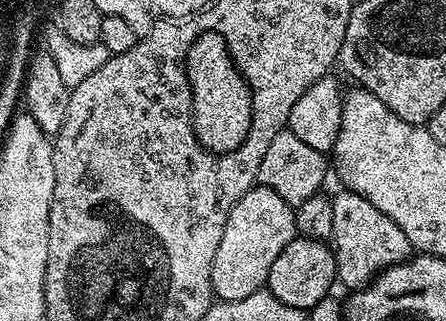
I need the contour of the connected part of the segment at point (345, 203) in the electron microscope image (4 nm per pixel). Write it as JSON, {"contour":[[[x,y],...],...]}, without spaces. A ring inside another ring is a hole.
{"contour":[[[340,190],[337,196],[331,197],[331,202],[333,206],[333,232],[330,247],[336,256],[336,279],[341,285],[344,283],[348,290],[364,288],[374,277],[379,276],[387,268],[398,266],[403,260],[407,260],[413,255],[414,249],[410,238],[406,238],[406,234],[402,234],[402,230],[398,230],[398,226],[394,226],[394,222],[390,222],[390,218],[386,218],[386,214],[382,214],[382,210],[378,210],[378,206],[366,202],[366,198],[347,190]]]}

